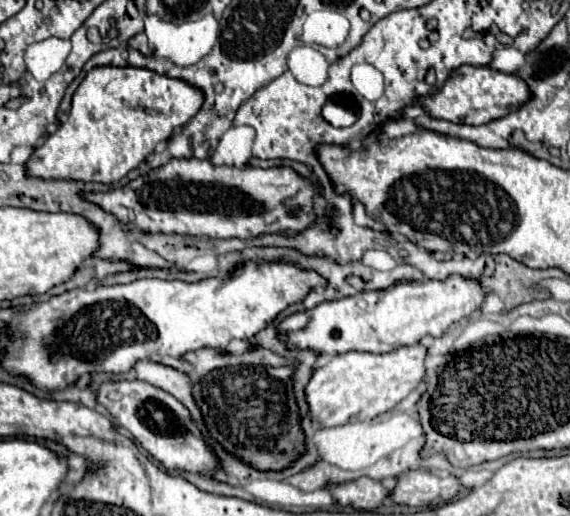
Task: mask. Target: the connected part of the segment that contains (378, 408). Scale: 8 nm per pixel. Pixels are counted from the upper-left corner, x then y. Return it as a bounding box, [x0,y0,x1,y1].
[305,344,427,428]

